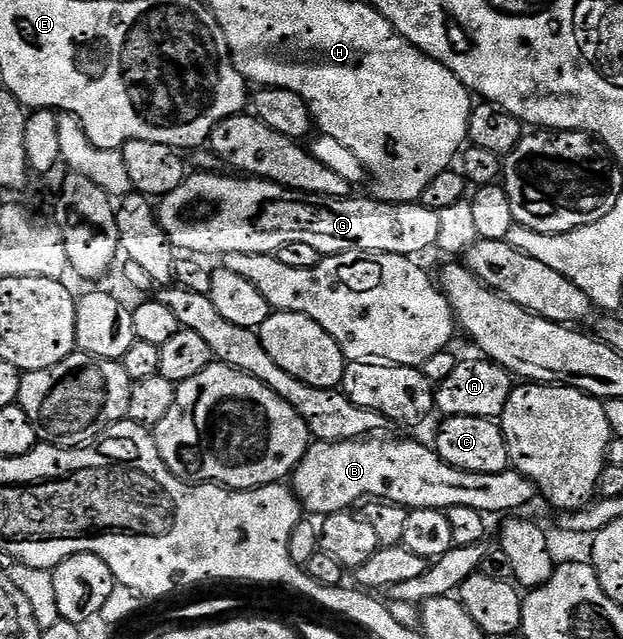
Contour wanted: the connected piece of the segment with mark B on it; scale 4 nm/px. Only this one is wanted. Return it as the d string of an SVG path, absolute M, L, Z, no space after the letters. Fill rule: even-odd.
M376 436L355 442L317 442L313 441L304 459L296 465L290 478L290 486L301 507L312 514L327 516L343 510L351 511L355 502L379 500L393 502L399 506L407 506L409 510L443 510L445 512L461 506L477 511L483 516L490 514L511 515L520 512L523 506L537 501L536 485L526 476L522 476L511 468L500 474L471 474L465 470L454 468L440 459L431 445L423 446L420 442L379 442Z

